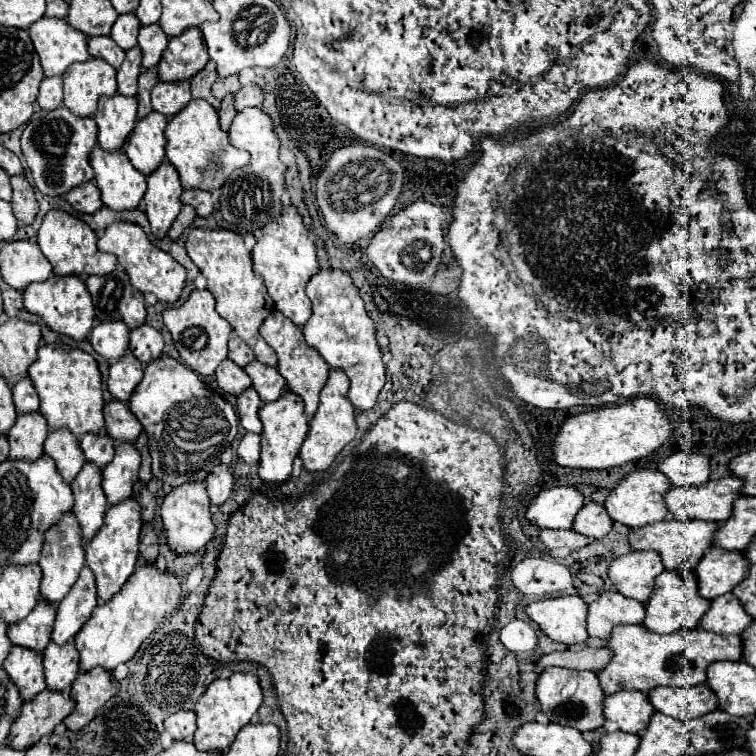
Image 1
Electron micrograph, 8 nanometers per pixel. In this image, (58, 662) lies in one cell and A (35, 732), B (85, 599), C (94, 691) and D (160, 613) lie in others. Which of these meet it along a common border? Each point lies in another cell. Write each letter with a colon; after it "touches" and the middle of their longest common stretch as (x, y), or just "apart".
A: touches (56, 691)
B: touches (60, 644)
C: touches (73, 681)
D: touches (78, 655)

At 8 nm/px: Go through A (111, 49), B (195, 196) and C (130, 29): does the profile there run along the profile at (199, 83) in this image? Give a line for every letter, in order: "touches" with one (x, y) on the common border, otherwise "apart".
A: apart
B: apart
C: apart

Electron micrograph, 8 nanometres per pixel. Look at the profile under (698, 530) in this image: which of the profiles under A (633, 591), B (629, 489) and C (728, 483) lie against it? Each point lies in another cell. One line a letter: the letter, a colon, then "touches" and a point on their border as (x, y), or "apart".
A: touches (655, 552)
B: touches (651, 523)
C: touches (694, 520)

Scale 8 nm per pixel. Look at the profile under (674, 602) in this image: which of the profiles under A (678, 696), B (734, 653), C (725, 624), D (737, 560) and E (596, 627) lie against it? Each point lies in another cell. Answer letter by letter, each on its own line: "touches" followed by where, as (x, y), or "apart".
A: apart
B: touches (668, 632)
C: touches (704, 612)
D: touches (695, 584)
E: touches (644, 613)

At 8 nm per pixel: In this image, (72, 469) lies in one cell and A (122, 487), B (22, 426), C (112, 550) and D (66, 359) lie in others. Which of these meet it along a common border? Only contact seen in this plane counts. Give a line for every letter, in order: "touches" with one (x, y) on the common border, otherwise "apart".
A: apart
B: touches (43, 444)
C: apart
D: touches (66, 431)

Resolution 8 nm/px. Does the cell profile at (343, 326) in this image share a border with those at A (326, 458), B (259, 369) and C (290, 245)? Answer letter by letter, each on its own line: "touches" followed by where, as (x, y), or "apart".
A: touches (348, 387)
B: apart
C: touches (308, 298)

